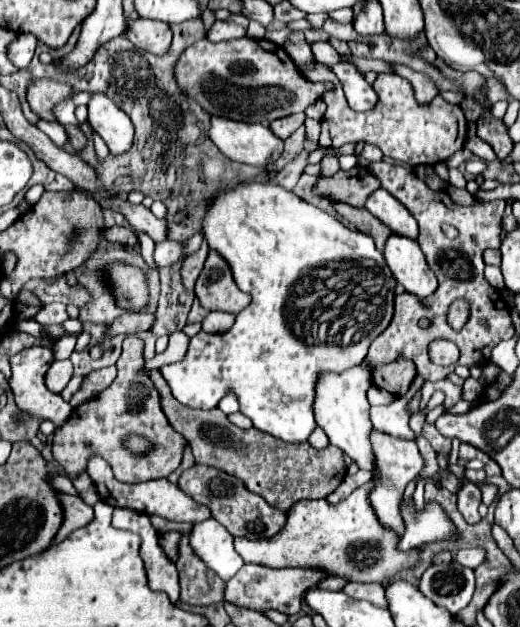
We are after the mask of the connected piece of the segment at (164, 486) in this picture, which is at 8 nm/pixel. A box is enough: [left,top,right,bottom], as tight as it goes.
[87,457,209,523]

